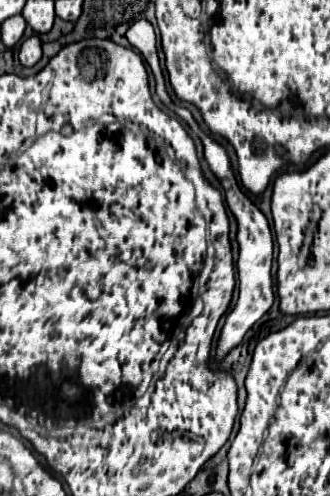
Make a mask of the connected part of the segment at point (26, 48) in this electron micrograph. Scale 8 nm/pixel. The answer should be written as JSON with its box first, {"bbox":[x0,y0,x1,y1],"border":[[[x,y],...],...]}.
{"bbox":[19,36,41,66],"border":[[[31,36],[21,44],[19,60],[23,66],[35,66],[41,60],[41,40],[37,36]]]}

